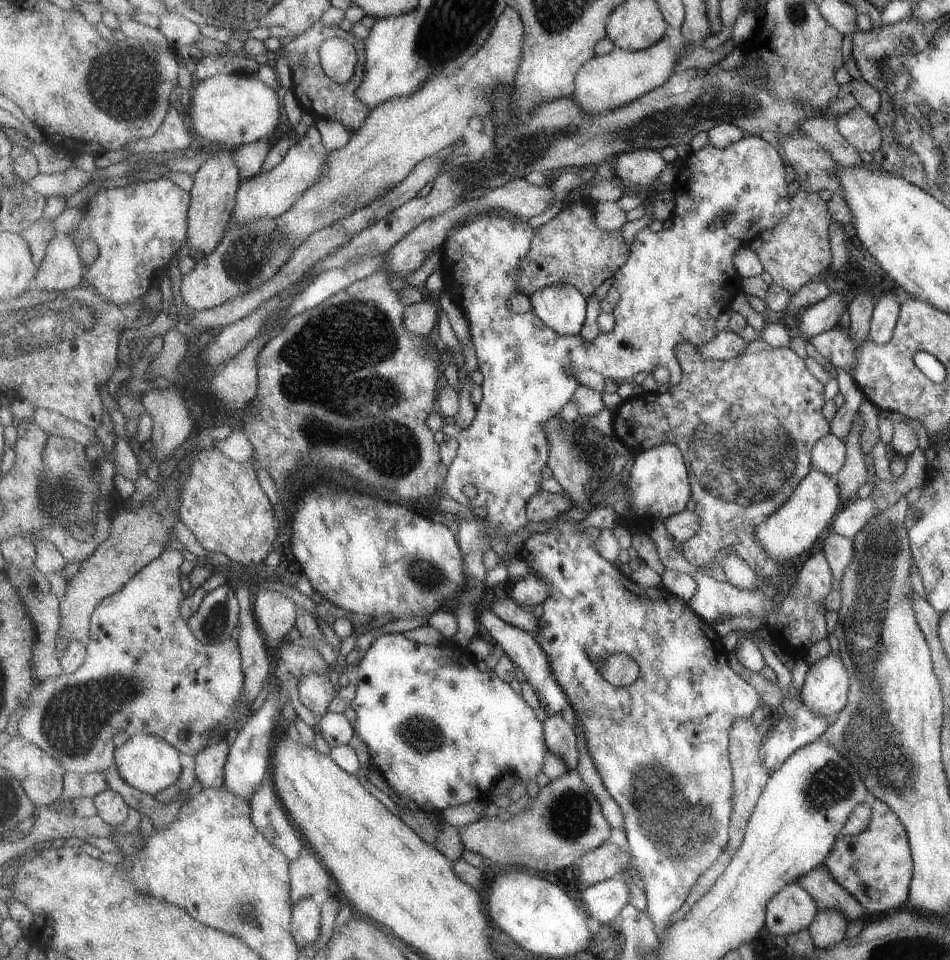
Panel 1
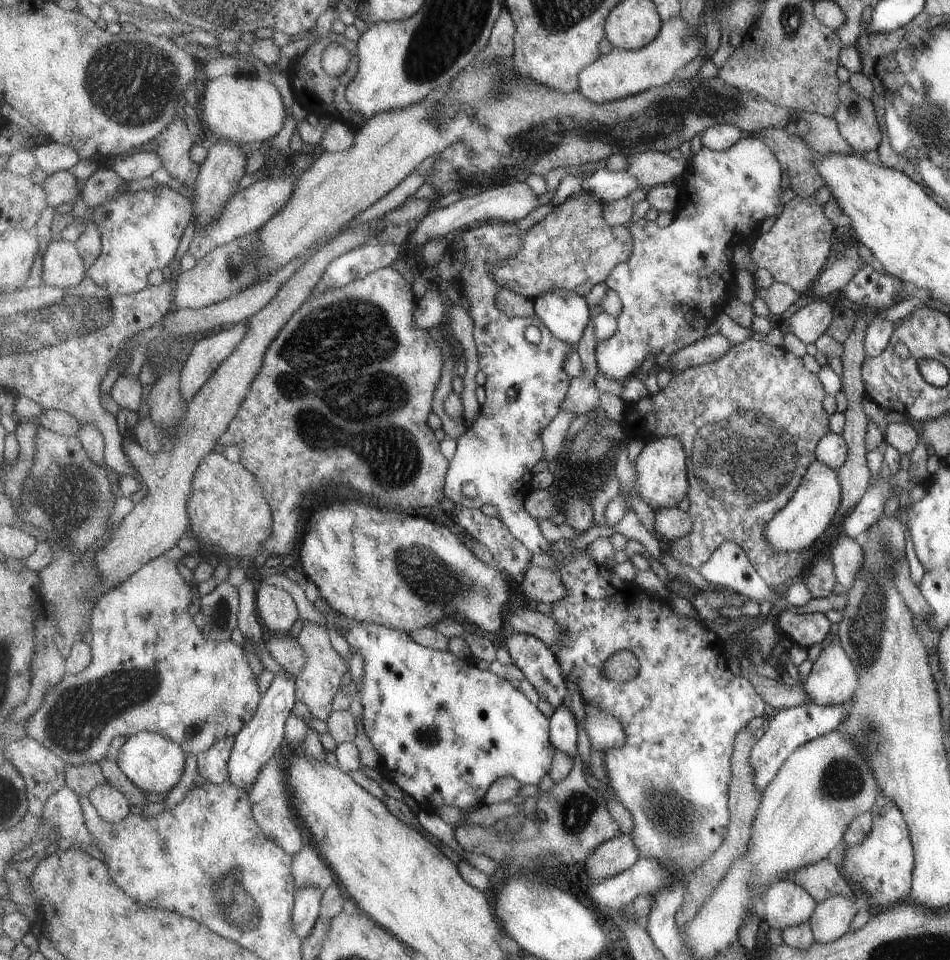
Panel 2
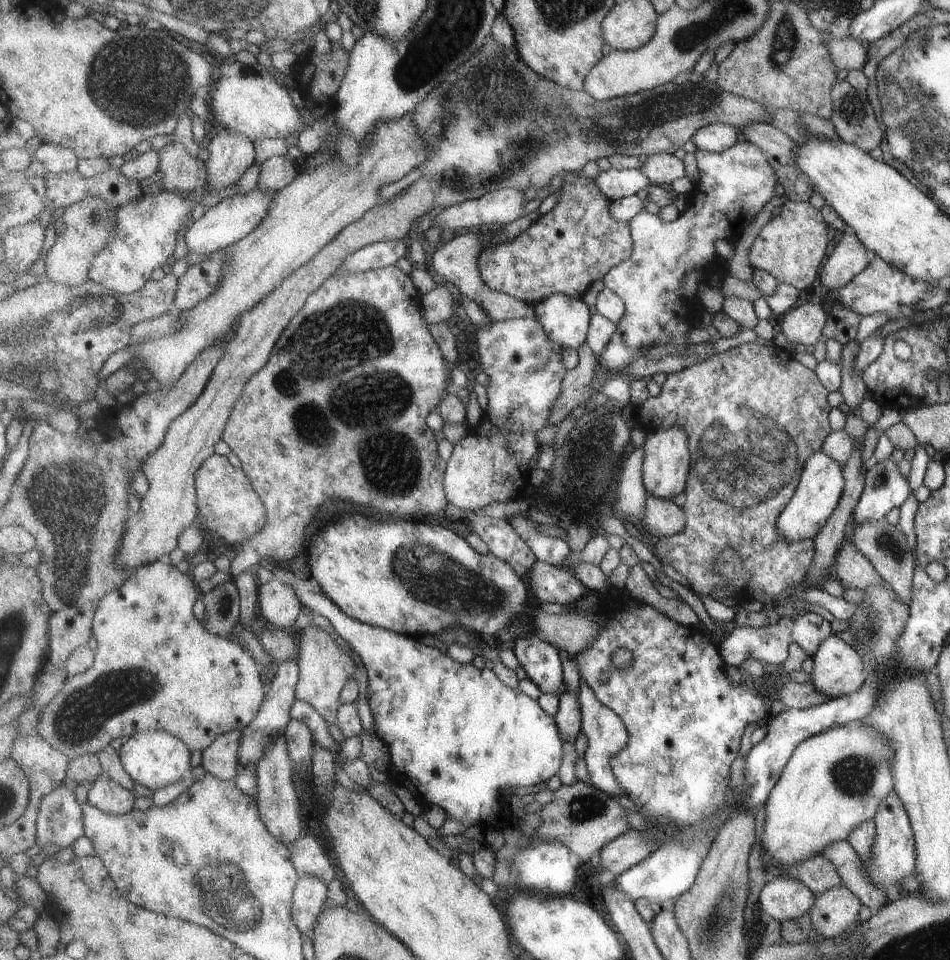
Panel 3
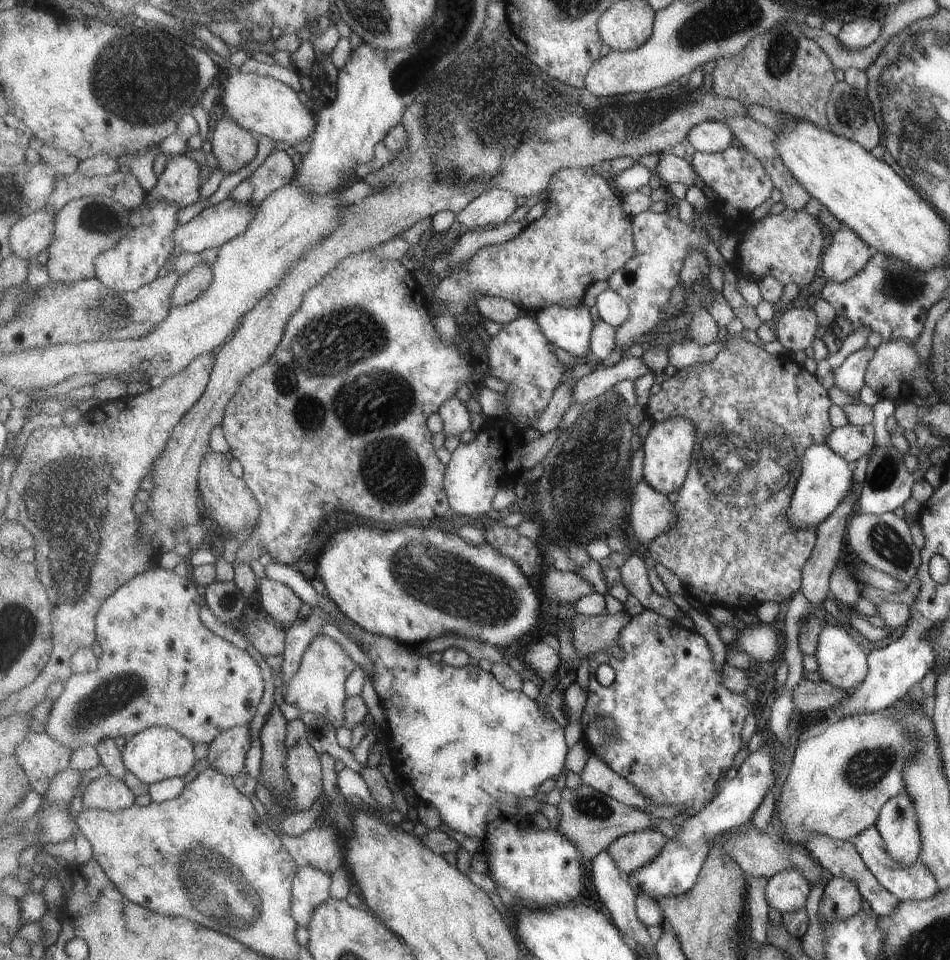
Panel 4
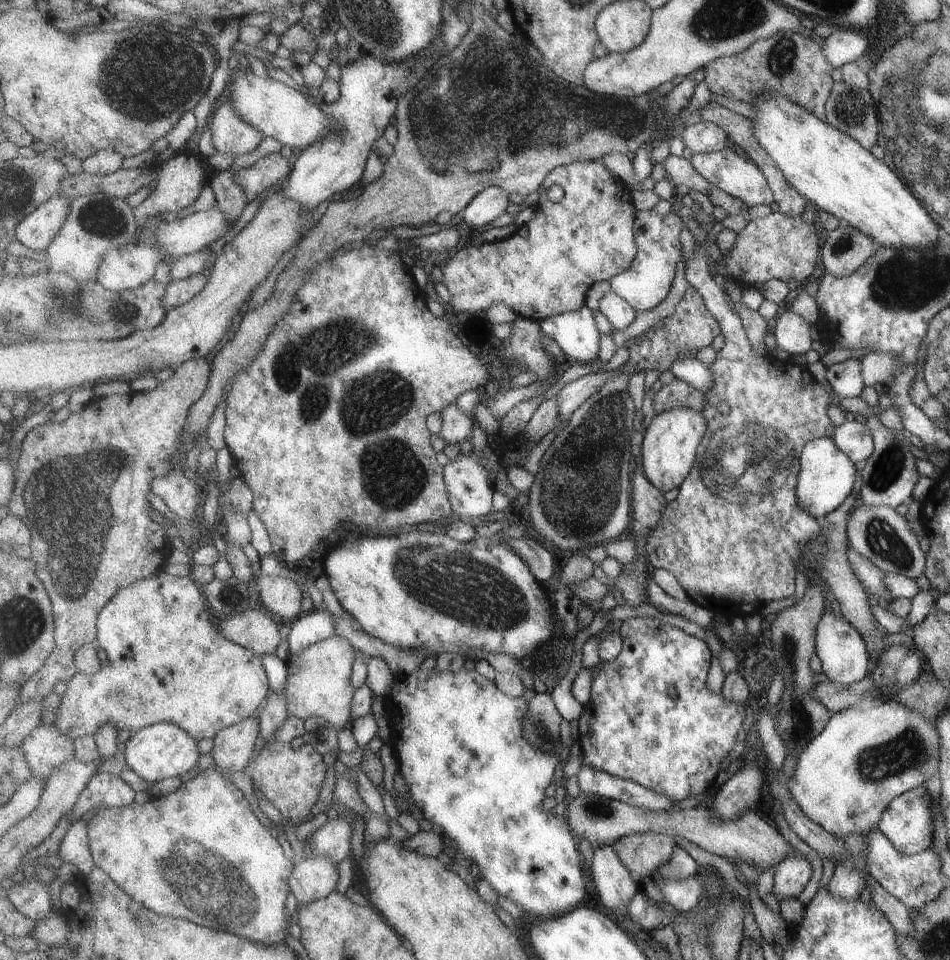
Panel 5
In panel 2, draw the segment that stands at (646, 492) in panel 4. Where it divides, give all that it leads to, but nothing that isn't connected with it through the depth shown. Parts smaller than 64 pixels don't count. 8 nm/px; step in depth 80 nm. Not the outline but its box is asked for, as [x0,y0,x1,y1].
[655,508,693,540]

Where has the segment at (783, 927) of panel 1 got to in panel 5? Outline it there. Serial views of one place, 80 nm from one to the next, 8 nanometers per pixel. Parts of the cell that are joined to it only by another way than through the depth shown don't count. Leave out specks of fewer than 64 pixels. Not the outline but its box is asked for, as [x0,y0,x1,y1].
[770,849,810,902]

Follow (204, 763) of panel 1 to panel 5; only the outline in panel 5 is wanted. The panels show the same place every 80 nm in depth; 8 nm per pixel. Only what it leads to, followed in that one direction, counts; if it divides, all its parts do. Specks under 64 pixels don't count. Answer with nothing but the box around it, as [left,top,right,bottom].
[211,715,260,772]

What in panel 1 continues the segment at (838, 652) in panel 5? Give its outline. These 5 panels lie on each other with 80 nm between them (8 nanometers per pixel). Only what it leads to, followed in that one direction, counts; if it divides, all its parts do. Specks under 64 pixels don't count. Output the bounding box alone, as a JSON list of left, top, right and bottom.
[797,652,848,720]

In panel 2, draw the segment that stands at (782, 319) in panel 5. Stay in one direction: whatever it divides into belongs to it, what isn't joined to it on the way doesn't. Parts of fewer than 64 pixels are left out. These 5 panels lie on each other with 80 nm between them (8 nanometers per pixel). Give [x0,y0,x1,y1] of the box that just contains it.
[782,300,831,344]

